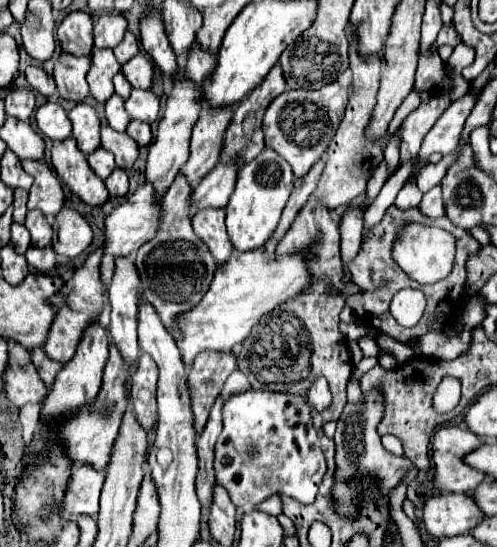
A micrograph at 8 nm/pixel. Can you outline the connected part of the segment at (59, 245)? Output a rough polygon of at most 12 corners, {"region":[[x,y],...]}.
{"region":[[71,208],[53,222],[53,250],[77,258],[91,244],[91,226]]}

